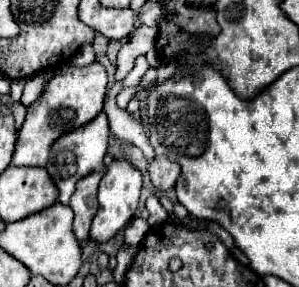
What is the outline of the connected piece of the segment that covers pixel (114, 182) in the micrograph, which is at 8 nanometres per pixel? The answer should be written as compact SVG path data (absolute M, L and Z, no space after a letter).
M115 158L109 166L107 172L101 178L99 184L99 210L93 218L91 224L91 238L97 242L107 242L113 238L121 228L125 228L131 218L135 216L135 210L139 206L139 196L141 196L141 186L143 186L143 176L141 170L129 164L125 158Z

